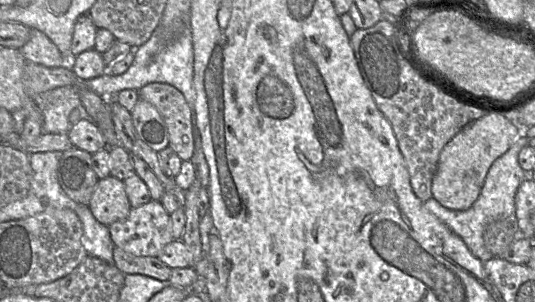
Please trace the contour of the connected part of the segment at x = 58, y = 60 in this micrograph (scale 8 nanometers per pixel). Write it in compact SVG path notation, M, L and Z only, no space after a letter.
M30 29L29 40L21 47L20 52L27 61L46 67L69 66L57 46L41 31Z

